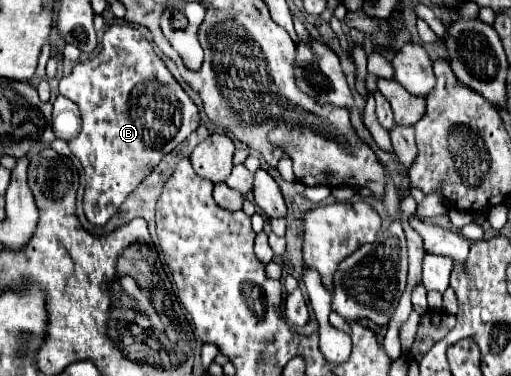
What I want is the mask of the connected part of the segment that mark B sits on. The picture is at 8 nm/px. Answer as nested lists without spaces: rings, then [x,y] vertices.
[[[110,25],[102,37],[102,49],[86,63],[78,63],[68,75],[60,79],[60,95],[74,101],[80,109],[82,129],[68,147],[80,159],[86,173],[84,215],[96,225],[104,227],[108,219],[120,209],[126,197],[152,173],[160,159],[178,147],[200,123],[198,107],[172,79],[162,59],[154,53],[150,41],[132,25]]]

